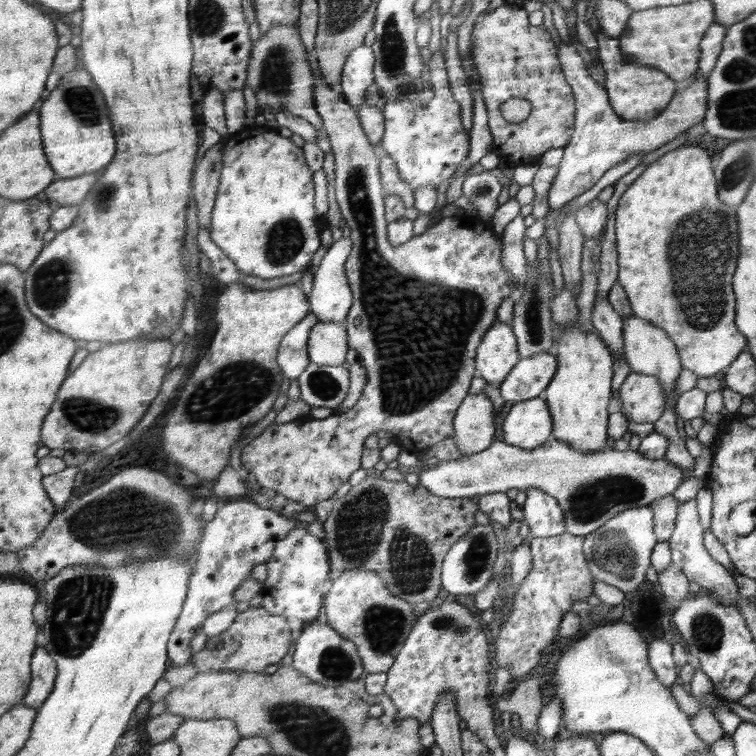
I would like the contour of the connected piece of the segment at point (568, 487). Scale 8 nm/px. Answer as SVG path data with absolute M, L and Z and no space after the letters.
M556 438L544 446L526 450L495 439L484 451L461 459L440 461L438 466L422 471L422 474L419 474L419 486L442 498L471 498L491 493L506 494L507 490L512 488L518 490L538 488L556 499L564 511L566 533L586 538L588 534L595 532L600 526L616 517L616 513L623 513L630 508L651 506L660 498L672 495L683 484L686 473L684 468L676 466L665 456L660 460L650 459L640 454L638 450L618 451L615 448L609 448L595 453L582 452L572 448L566 441Z

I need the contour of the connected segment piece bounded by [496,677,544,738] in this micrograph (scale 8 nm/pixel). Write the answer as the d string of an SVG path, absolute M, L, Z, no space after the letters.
M539 678L523 681L506 698L496 698L497 710L518 714L521 727L535 738L538 732L538 717L543 709Z

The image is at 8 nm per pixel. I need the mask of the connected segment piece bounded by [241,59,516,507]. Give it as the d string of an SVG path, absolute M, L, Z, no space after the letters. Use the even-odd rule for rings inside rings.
M316 59L311 60L311 66L316 78L316 86L314 86L315 106L318 109L320 118L323 120L323 128L326 134L328 134L328 140L333 150L332 154L335 155L335 199L342 211L343 223L350 227L351 230L350 239L352 241L352 248L345 260L344 272L353 294L353 303L344 320L344 325L349 347L356 350L359 356L358 360L366 369L367 383L356 404L344 414L338 416L330 415L324 419L314 419L304 424L298 424L298 422L278 424L274 422L258 437L252 439L241 452L242 468L251 472L259 486L268 490L274 490L278 495L284 495L287 499L301 503L304 507L310 507L333 498L338 488L342 484L348 483L353 472L360 469L360 456L362 456L362 448L365 447L364 440L379 430L385 430L390 437L401 441L402 448L415 454L426 451L426 448L438 444L444 438L453 438L455 433L454 412L458 412L462 400L468 396L470 380L474 378L474 356L478 356L479 345L488 332L488 329L490 329L490 324L494 324L494 320L496 320L498 306L500 306L502 300L509 298L510 290L516 288L514 277L502 267L502 263L500 262L503 247L500 235L496 235L495 231L491 229L491 223L489 221L472 218L465 212L461 212L458 216L454 216L454 218L437 217L423 234L414 235L408 242L397 247L391 243L387 237L386 201L383 183L381 182L382 175L379 171L379 160L374 153L374 145L367 138L367 132L363 130L363 126L360 126L360 122L356 118L356 112L350 108L350 104L340 104L340 96L326 86L326 81L321 76Z

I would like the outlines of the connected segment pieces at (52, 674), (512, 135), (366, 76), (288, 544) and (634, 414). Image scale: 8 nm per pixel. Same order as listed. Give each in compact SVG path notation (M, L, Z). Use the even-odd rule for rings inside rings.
M40 647L36 652L33 674L34 681L24 699L24 704L40 710L48 698L52 696L58 680L56 659L48 652L47 648Z
M507 3L490 14L482 14L474 24L471 34L472 59L479 72L481 93L488 111L488 127L492 134L491 151L496 153L501 165L516 167L518 163L528 164L538 159L551 148L565 147L574 134L575 127L575 95L570 90L570 83L564 80L563 66L556 58L556 45L546 28L548 24L530 26L528 12L520 8L512 8ZM511 99L523 99L531 102L531 113L528 118L518 124L508 123L503 117L503 102Z
M359 46L352 50L342 72L342 93L357 106L364 102L364 94L372 84L372 70L375 70L375 54L372 54L370 46Z
M300 525L288 537L280 541L275 554L266 561L268 575L261 590L262 607L274 615L296 616L302 620L314 620L322 612L324 594L328 592L330 548L320 538L312 536L306 525Z
M632 371L619 388L622 413L632 422L656 422L664 413L663 385L656 375Z

